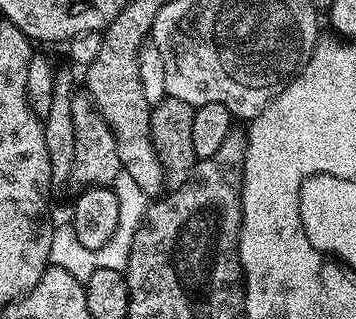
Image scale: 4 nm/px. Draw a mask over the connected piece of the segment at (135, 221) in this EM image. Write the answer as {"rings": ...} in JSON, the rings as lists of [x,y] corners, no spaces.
{"rings":[[[125,170],[116,174],[112,187],[116,194],[116,202],[120,202],[120,222],[116,222],[116,234],[112,234],[112,238],[108,238],[108,242],[104,242],[104,246],[100,246],[100,250],[88,250],[88,246],[80,246],[80,238],[76,238],[74,229],[69,223],[57,225],[52,234],[52,250],[50,251],[50,264],[53,267],[68,270],[68,274],[72,274],[72,278],[83,282],[92,278],[92,274],[96,274],[96,270],[116,270],[125,273],[134,235],[143,220],[146,219],[148,198]]]}

